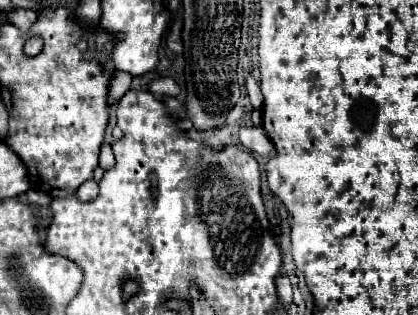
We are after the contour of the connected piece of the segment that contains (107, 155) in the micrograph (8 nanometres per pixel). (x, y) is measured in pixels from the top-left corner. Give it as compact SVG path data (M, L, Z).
M105 141L103 145L101 145L101 161L99 161L99 167L101 169L111 169L115 165L115 157L113 157L113 151L111 151L111 143L109 141Z

